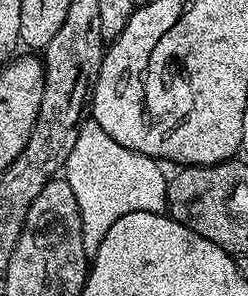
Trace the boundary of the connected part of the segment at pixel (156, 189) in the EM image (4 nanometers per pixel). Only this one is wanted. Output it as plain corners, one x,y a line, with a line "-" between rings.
89,127
79,131
75,147
71,147
71,155
67,155
63,179
71,191
75,191
75,203
79,203
86,253
96,253
99,243
103,243
103,235
111,231
115,219
123,219
123,215
131,215
131,211
166,212
165,196
169,182
167,173
160,168
164,169
154,158
115,143
107,131
94,131

